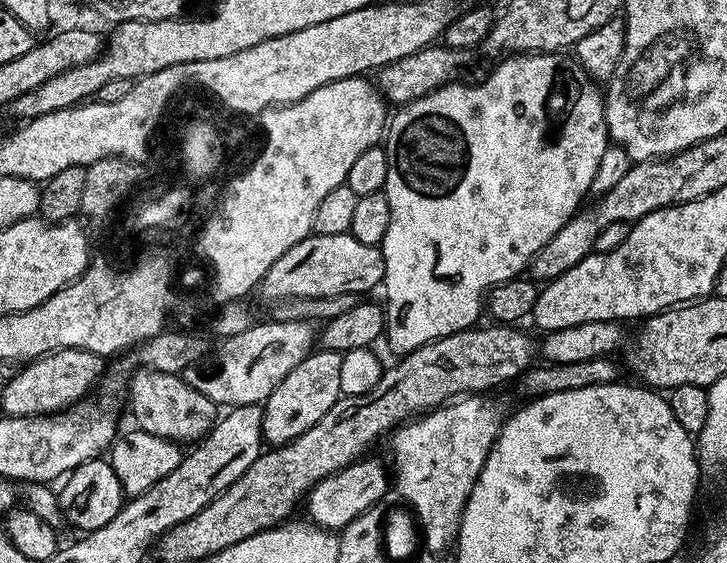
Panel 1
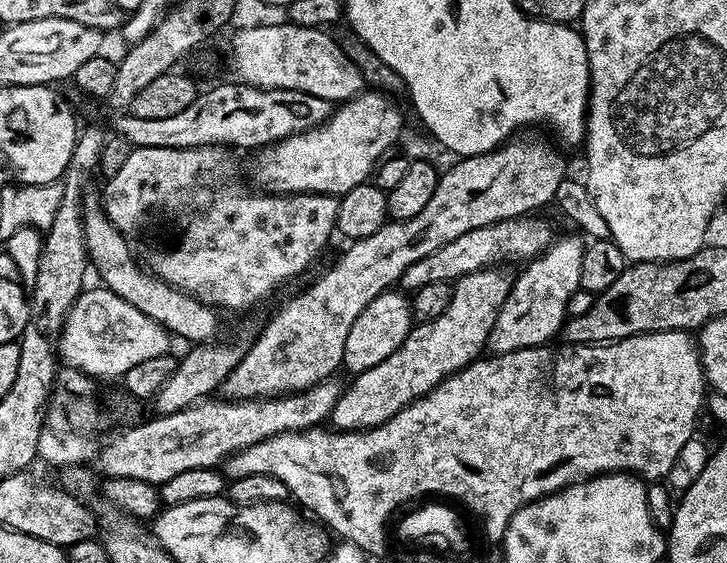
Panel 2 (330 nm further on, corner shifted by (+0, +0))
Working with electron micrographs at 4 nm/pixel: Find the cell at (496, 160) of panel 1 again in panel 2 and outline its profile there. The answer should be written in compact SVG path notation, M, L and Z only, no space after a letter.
M499 267L494 268L484 268L480 272L475 272L474 274L466 274L463 278L452 284L452 297L450 298L450 306L446 306L446 314L442 314L442 318L434 318L434 322L426 322L425 324L416 324L412 331L408 333L406 342L402 342L402 346L398 346L398 350L394 350L394 354L390 354L390 358L386 358L386 362L378 362L378 366L370 366L370 370L365 372L355 373L351 377L352 385L345 387L340 393L338 402L334 406L332 415L330 417L330 424L333 429L342 432L362 432L365 428L373 428L378 426L382 422L386 422L390 418L394 418L394 414L398 414L398 410L402 410L410 402L414 402L420 396L426 395L427 392L432 391L434 386L438 386L444 381L448 376L453 376L458 370L462 370L471 364L472 361L481 359L482 353L485 351L488 339L490 338L490 330L494 330L494 318L498 318L498 310L502 310L502 302L506 302L506 298L510 294L512 289L513 277L511 275L507 276L504 270Z

